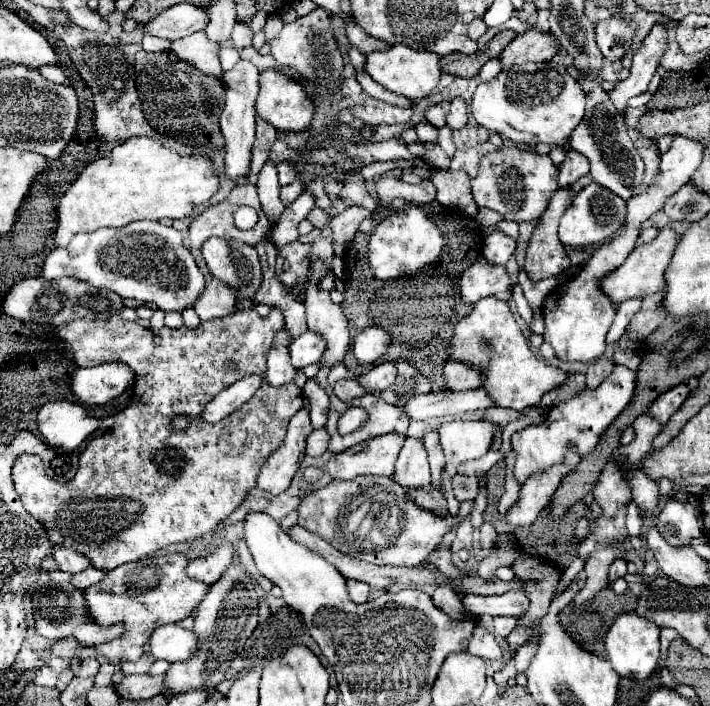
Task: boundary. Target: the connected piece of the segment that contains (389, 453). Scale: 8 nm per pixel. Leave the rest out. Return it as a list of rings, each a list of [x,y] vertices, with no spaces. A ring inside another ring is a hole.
[[[385,434],[365,440],[341,454],[333,454],[325,470],[331,478],[339,480],[351,480],[357,476],[393,476],[403,442],[403,434]]]

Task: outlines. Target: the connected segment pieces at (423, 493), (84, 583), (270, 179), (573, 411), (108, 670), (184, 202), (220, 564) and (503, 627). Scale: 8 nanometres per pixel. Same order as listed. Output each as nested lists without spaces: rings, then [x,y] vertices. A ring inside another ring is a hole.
[[[429,486],[429,488],[423,488],[423,490],[409,490],[409,498],[417,506],[423,506],[423,510],[431,510],[433,514],[439,514],[441,518],[447,516],[445,496],[435,486]]]
[[[89,566],[87,570],[83,570],[83,572],[75,574],[75,576],[71,578],[71,584],[73,584],[75,588],[79,588],[79,590],[85,590],[87,586],[91,586],[91,584],[99,582],[99,580],[101,580],[103,576],[105,576],[105,572],[99,572],[99,570],[93,570],[93,568]]]
[[[267,160],[257,176],[257,192],[263,206],[263,212],[271,216],[271,220],[277,220],[285,206],[279,200],[279,180],[277,180],[277,164],[273,160]]]
[[[615,366],[613,372],[597,388],[581,390],[573,398],[549,408],[541,424],[525,426],[521,432],[515,432],[511,436],[511,448],[517,454],[513,476],[519,482],[519,486],[523,486],[527,478],[543,470],[549,470],[555,464],[563,464],[571,446],[579,450],[581,458],[591,454],[603,430],[607,430],[607,426],[625,410],[633,394],[635,394],[635,370],[629,370],[625,366]]]
[[[101,664],[101,670],[99,670],[99,674],[95,676],[95,686],[109,686],[113,674],[119,672],[119,670],[121,670],[121,668],[115,666],[115,664]]]
[[[135,136],[117,144],[109,156],[87,164],[77,180],[59,198],[55,248],[63,248],[79,232],[103,226],[125,226],[135,220],[187,218],[195,204],[209,200],[219,188],[217,174],[207,158],[183,158],[159,142]]]
[[[225,542],[219,546],[217,552],[205,556],[205,558],[197,558],[193,562],[189,562],[187,566],[187,576],[201,580],[205,584],[213,584],[219,580],[219,576],[227,570],[227,566],[231,564],[235,554],[235,548],[231,542]]]
[[[495,616],[493,618],[493,624],[495,624],[495,634],[501,636],[501,638],[507,638],[507,634],[515,628],[517,618],[511,618],[511,616]]]

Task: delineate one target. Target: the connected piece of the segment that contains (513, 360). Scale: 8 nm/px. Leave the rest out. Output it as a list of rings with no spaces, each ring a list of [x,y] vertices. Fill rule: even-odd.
[[[491,296],[475,302],[471,314],[455,326],[447,346],[447,360],[475,366],[475,370],[483,374],[481,386],[487,386],[491,398],[495,398],[495,404],[503,408],[525,410],[529,406],[537,406],[547,390],[565,382],[565,372],[545,364],[531,352],[509,304]]]

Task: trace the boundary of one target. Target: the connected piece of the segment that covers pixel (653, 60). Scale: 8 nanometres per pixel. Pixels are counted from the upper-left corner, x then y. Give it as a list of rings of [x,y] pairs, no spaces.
[[[657,22],[653,24],[651,32],[645,36],[643,44],[639,46],[639,50],[633,54],[633,66],[631,66],[631,74],[629,78],[621,80],[611,92],[611,100],[615,104],[615,108],[623,114],[627,108],[627,100],[631,96],[639,96],[643,92],[647,92],[649,80],[653,78],[661,56],[667,50],[667,32],[669,26],[673,26],[673,22]]]

